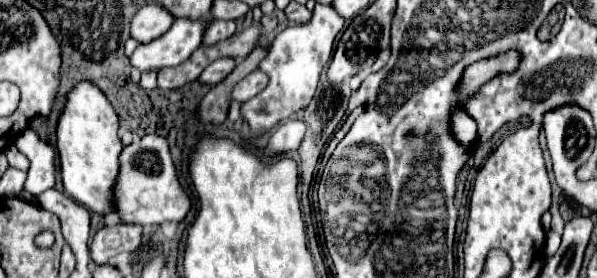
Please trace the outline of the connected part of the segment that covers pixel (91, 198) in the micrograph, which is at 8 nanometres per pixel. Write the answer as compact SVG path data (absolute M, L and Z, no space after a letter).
M77 82L65 96L63 112L57 120L57 152L61 160L61 180L65 192L85 208L107 214L113 212L111 186L119 172L119 152L123 144L117 136L119 118L107 96L93 82Z

